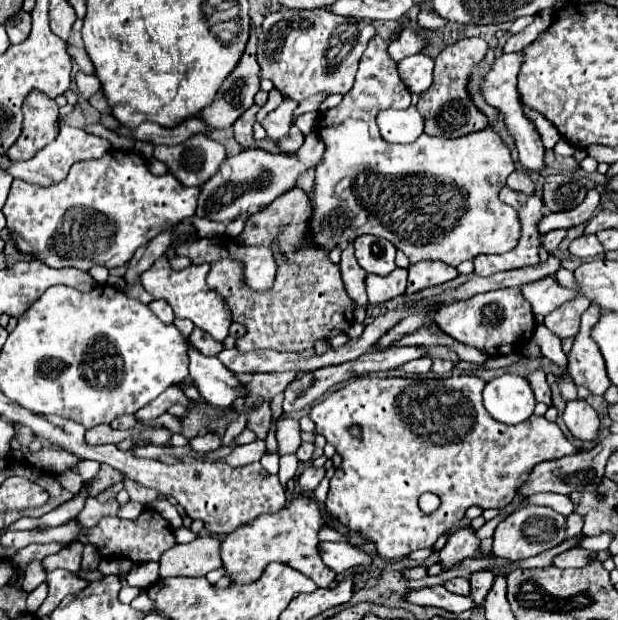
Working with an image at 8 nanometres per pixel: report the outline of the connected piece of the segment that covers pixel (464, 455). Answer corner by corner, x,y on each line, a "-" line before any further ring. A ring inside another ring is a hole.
471,374
451,376
445,380
361,376
315,404
309,416
315,422
317,434
323,434
343,458
341,466
335,468
325,500
325,512
329,518
373,542
381,558
403,558
415,550
433,546
437,538
449,532
463,518
469,506
505,508
535,464
579,453
563,436
559,426
549,422
545,416
533,414
517,426
493,420
481,402
483,386
485,382
-
353,424
361,426
359,438
347,432
-
423,492
433,492
441,498
441,506
429,516
425,516
417,506

